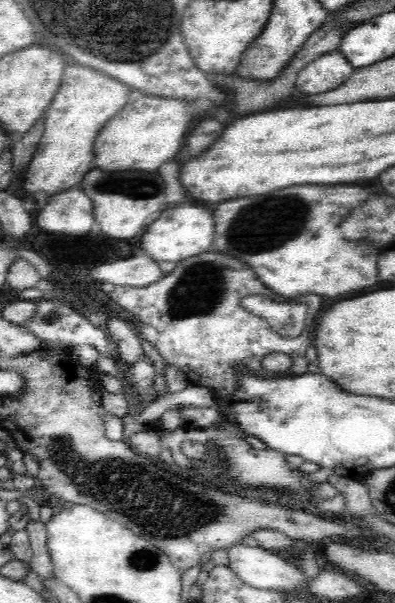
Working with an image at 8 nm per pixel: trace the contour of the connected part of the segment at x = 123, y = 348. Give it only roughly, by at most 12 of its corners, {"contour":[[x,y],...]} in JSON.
{"contour":[[108,317],[109,339],[117,344],[118,356],[132,365],[147,357],[133,324]]}

